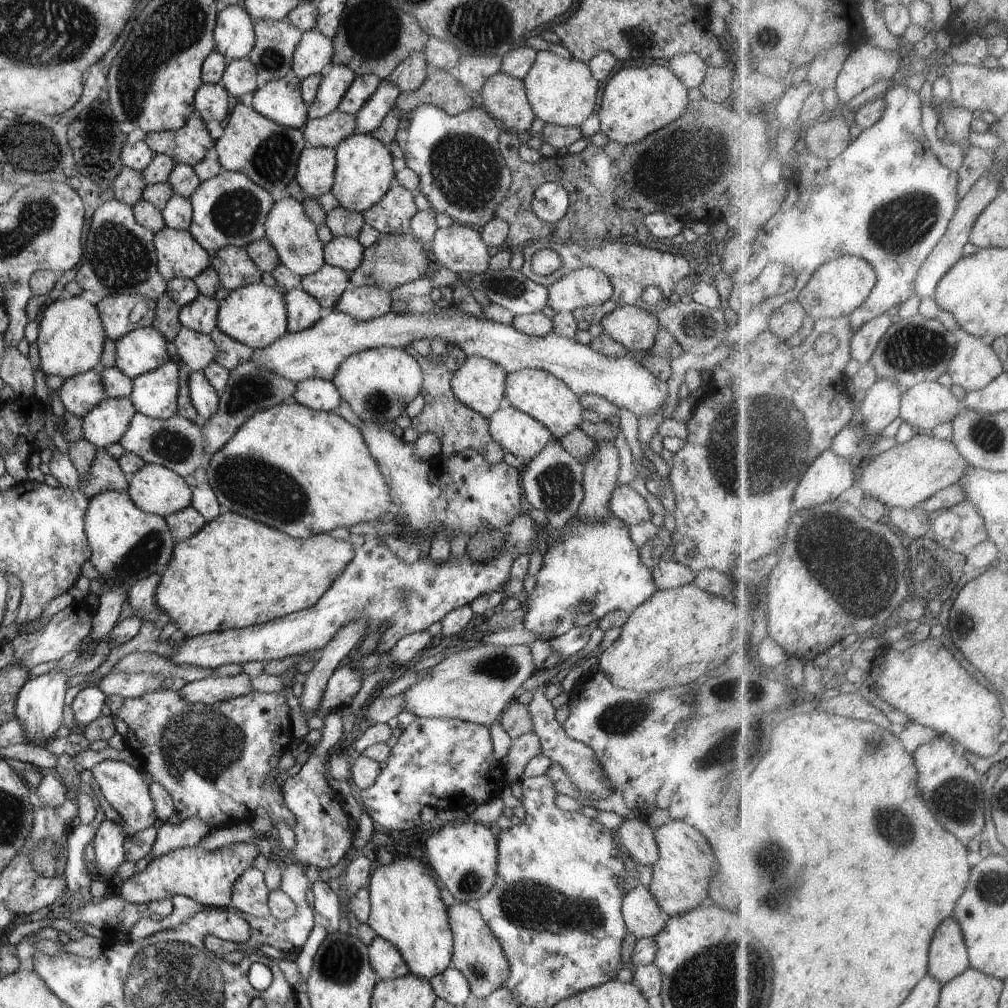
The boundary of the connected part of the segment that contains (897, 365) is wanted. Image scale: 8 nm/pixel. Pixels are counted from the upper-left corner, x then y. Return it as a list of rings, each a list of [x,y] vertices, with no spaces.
[[[919,312],[908,319],[897,319],[879,342],[871,360],[878,369],[880,379],[898,383],[905,393],[917,384],[940,380],[957,355],[959,340],[939,318],[931,319]]]

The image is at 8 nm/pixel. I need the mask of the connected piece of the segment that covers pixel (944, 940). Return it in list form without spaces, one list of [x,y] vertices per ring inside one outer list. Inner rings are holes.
[[[956,916],[948,919],[933,938],[930,975],[944,984],[952,982],[973,966],[969,944]]]

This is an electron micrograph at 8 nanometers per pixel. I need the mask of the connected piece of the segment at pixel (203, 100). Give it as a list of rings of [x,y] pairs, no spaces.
[[[203,82],[194,95],[194,106],[204,122],[212,119],[222,122],[230,112],[228,91],[220,83]]]

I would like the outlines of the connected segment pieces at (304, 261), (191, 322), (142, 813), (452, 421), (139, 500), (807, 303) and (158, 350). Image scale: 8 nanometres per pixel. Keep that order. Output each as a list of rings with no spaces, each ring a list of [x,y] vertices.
[[[293,197],[275,201],[265,222],[265,236],[278,253],[279,262],[298,276],[314,274],[324,266],[324,249],[316,233],[316,225],[308,218],[303,204]]]
[[[198,295],[192,302],[180,307],[179,321],[183,327],[210,334],[217,328],[219,302],[214,297]]]
[[[102,760],[91,769],[94,780],[102,796],[112,805],[125,822],[125,833],[130,836],[138,830],[153,826],[157,819],[155,804],[149,791],[149,784],[142,778],[141,772],[122,760]]]
[[[418,354],[414,357],[423,370],[423,385],[421,395],[424,397],[424,408],[411,418],[411,427],[419,435],[425,432],[434,432],[441,442],[440,455],[444,458],[450,458],[452,455],[466,449],[477,450],[490,464],[498,464],[504,458],[505,450],[490,436],[489,419],[484,415],[478,414],[475,410],[462,404],[453,393],[451,380],[459,366],[465,361],[465,355],[462,358],[454,354],[456,366],[434,366],[434,362],[428,362],[428,358],[420,358]]]
[[[146,463],[128,479],[129,497],[145,513],[164,519],[191,504],[188,484],[169,468]]]
[[[846,255],[817,270],[809,286],[801,294],[800,301],[815,320],[837,319],[851,315],[864,306],[878,283],[879,272],[871,262],[856,255]]]
[[[154,325],[134,329],[116,341],[116,367],[131,379],[153,371],[174,359],[168,355],[168,343],[169,340]]]

